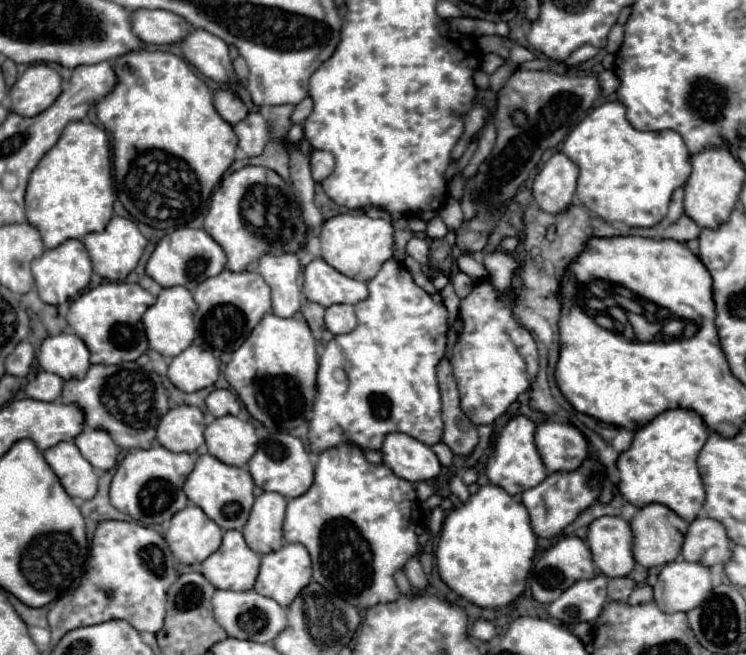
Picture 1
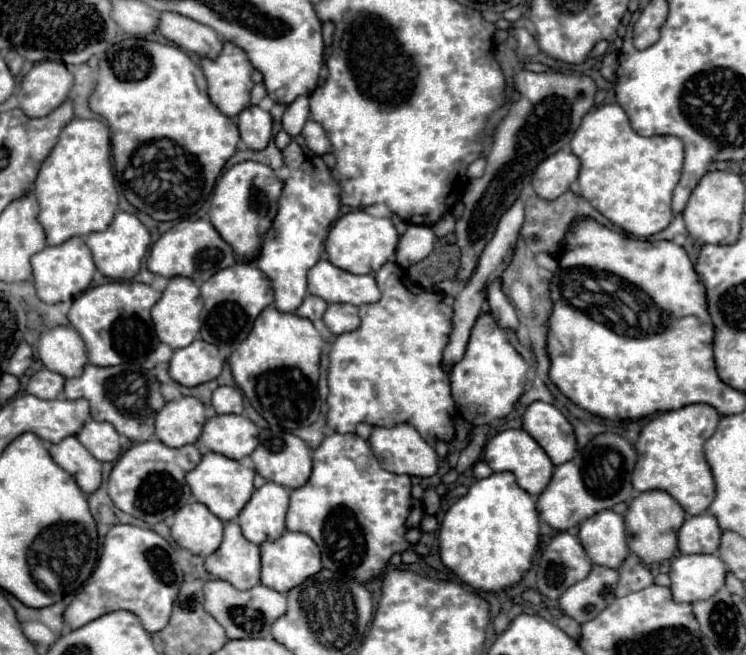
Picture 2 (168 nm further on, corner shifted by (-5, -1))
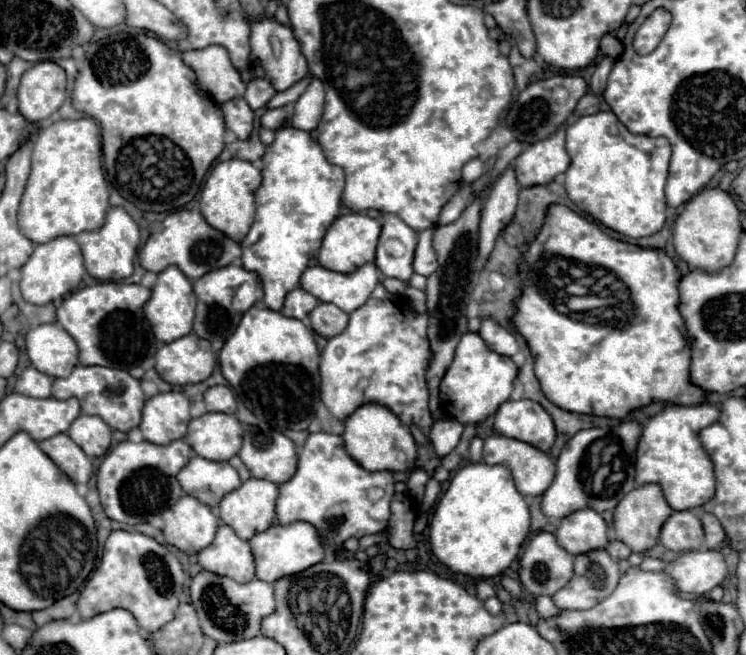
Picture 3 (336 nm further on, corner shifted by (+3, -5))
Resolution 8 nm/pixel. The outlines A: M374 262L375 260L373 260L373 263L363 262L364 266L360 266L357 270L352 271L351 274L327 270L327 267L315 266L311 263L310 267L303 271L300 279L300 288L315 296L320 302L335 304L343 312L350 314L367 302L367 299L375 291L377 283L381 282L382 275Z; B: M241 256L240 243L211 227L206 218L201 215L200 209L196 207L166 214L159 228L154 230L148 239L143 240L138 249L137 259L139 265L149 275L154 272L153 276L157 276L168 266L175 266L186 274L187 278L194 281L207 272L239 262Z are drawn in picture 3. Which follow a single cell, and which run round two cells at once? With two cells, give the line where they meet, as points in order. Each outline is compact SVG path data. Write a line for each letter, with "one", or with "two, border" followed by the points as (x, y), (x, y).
A: one
B: one

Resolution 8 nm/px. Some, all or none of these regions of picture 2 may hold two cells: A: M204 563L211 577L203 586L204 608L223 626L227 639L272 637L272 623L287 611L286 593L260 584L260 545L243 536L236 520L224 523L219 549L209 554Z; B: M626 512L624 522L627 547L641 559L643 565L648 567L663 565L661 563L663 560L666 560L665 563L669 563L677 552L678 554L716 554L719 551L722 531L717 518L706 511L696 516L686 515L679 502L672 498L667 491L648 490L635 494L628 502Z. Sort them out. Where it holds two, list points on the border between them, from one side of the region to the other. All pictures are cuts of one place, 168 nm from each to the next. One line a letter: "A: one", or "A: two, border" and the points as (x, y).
A: two, border (211, 578), (225, 579), (238, 589), (247, 589), (259, 583)
B: two, border (686, 515), (676, 531), (678, 551)

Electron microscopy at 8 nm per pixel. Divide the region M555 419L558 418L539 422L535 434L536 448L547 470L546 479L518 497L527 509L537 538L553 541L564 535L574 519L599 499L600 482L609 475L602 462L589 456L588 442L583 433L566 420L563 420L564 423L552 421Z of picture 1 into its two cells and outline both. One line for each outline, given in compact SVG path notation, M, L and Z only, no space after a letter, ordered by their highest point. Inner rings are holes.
M546 418L537 424L535 444L547 474L572 472L590 458L583 433L568 421Z
M590 457L587 461L583 461L579 469L572 472L547 474L546 479L540 485L521 493L518 500L526 507L530 524L537 538L554 541L560 535L564 535L574 519L599 499L602 489L600 482L608 475L609 472L604 464Z

